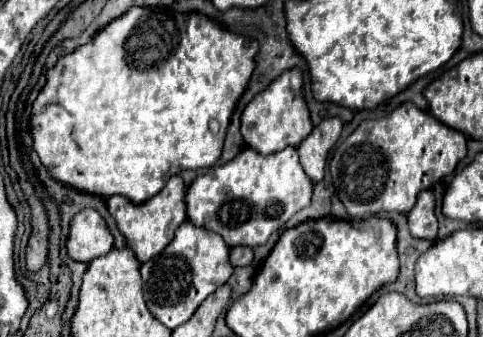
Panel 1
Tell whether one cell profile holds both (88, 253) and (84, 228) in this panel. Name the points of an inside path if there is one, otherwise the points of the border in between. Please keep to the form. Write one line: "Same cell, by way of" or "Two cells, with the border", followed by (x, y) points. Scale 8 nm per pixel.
Same cell, by way of (91, 242)

